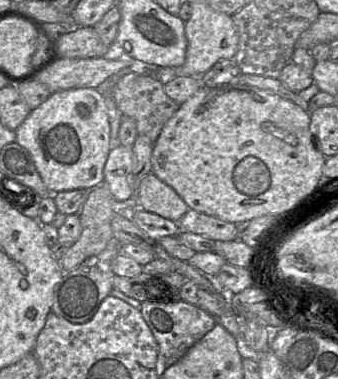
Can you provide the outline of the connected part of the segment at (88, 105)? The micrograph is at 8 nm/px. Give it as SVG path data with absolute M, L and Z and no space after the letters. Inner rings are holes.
M79 88L51 93L31 111L16 129L16 142L25 148L50 194L76 189L92 189L104 182L103 169L110 149L110 124L104 96L96 88Z

